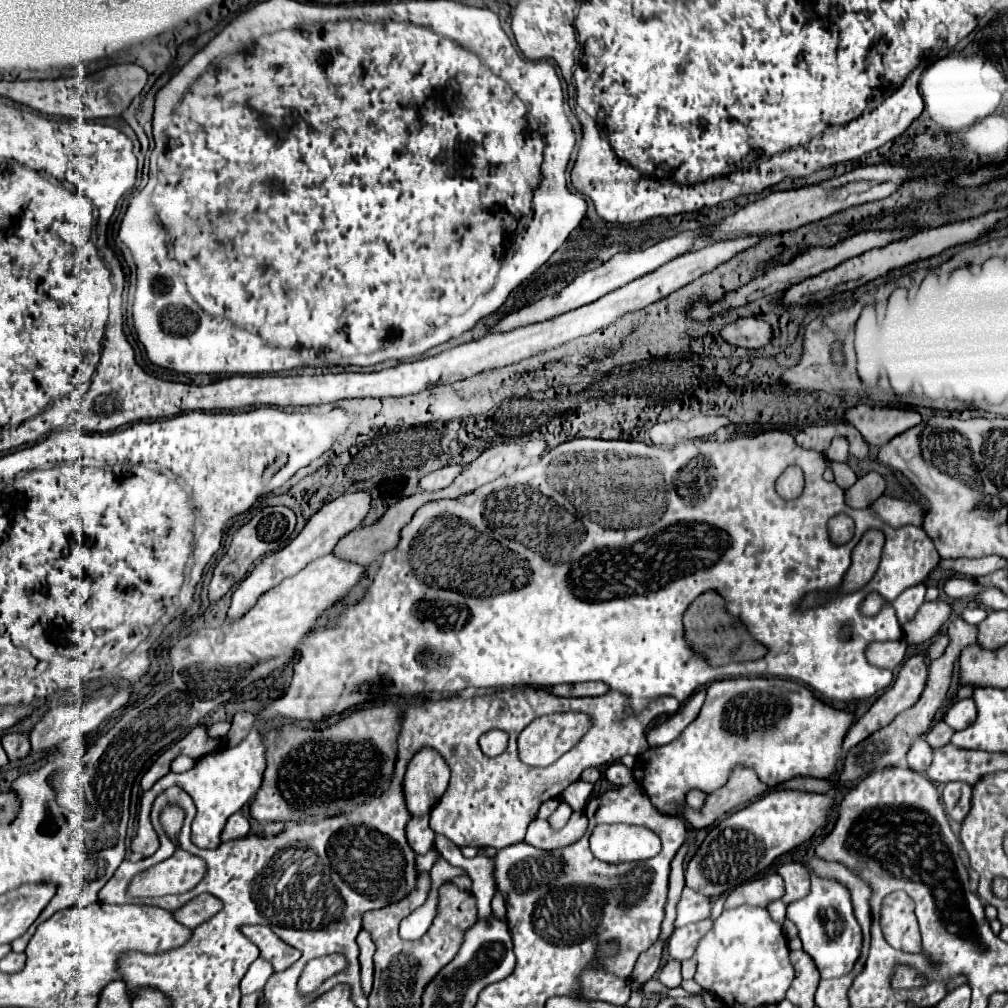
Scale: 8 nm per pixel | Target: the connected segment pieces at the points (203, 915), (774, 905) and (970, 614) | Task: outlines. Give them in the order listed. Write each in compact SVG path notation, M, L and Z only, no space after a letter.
M200 894L194 900L180 906L178 910L174 910L172 916L174 920L178 920L178 924L186 928L196 928L198 924L214 916L220 908L222 908L222 902L218 898L214 898L212 894Z
M772 900L766 910L770 912L770 916L772 916L774 920L784 922L784 918L786 918L786 904L784 904L782 900Z
M964 608L964 612L962 612L962 618L966 620L966 622L970 622L970 624L980 624L984 618L986 618L986 610L976 610L976 608Z

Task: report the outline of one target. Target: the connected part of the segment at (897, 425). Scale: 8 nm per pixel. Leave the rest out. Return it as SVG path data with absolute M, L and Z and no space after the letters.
M858 404L846 412L846 420L862 434L868 444L884 446L894 436L916 426L920 422L920 414L906 408L876 408Z

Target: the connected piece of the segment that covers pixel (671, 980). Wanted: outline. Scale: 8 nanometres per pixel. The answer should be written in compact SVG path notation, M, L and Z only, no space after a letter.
M668 960L660 972L658 972L658 980L668 986L668 988L678 988L682 984L682 976L680 976L680 964L676 960Z

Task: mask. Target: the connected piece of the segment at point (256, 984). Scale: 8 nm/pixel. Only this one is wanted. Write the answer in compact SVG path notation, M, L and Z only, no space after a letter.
M262 958L254 960L254 962L250 964L246 976L244 976L242 982L240 982L242 994L262 992L264 986L266 986L266 982L268 982L268 978L270 978L272 974L274 974L274 968L272 968L272 964L270 964L268 960L262 960Z

